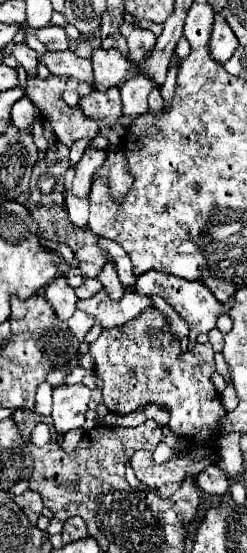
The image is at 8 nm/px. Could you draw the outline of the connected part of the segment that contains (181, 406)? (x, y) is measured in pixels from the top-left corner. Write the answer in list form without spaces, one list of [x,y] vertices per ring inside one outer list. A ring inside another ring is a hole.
[[[147,308],[131,320],[129,324],[121,326],[119,332],[101,332],[95,342],[89,344],[89,352],[95,360],[95,372],[103,378],[103,402],[105,406],[115,412],[115,414],[127,414],[137,408],[143,408],[145,404],[159,404],[169,410],[171,414],[171,430],[179,436],[193,438],[193,444],[199,446],[215,446],[217,436],[219,436],[219,420],[225,416],[225,410],[221,406],[221,400],[215,398],[217,392],[211,384],[211,374],[215,372],[215,362],[213,362],[213,348],[211,344],[195,344],[193,350],[183,352],[179,346],[179,338],[171,332],[171,322],[169,318],[159,312],[157,308]]]

